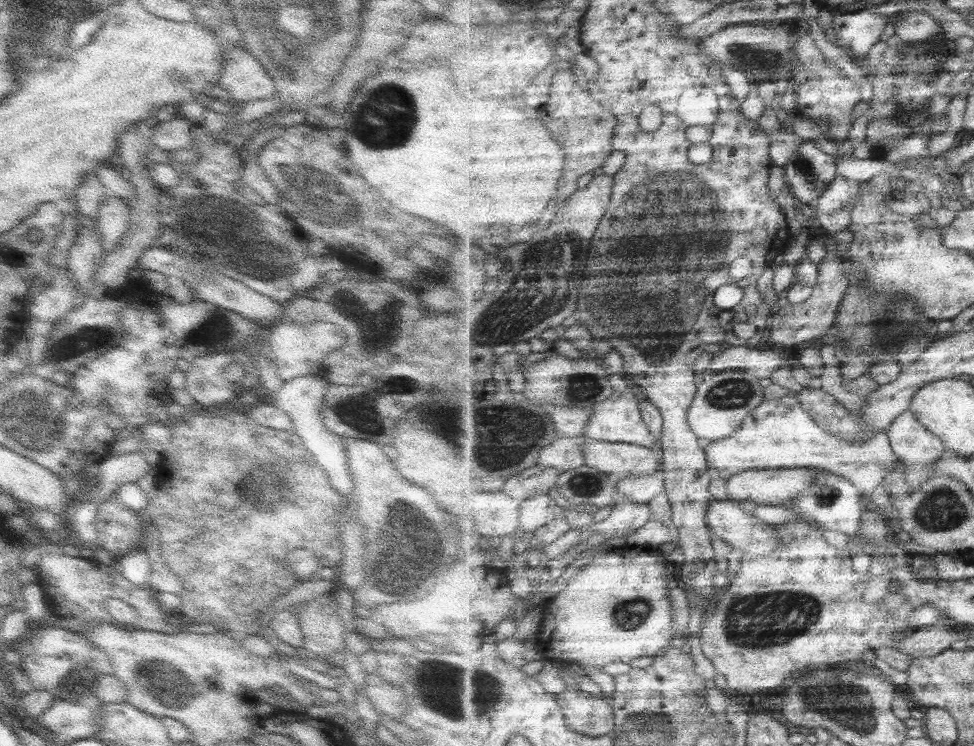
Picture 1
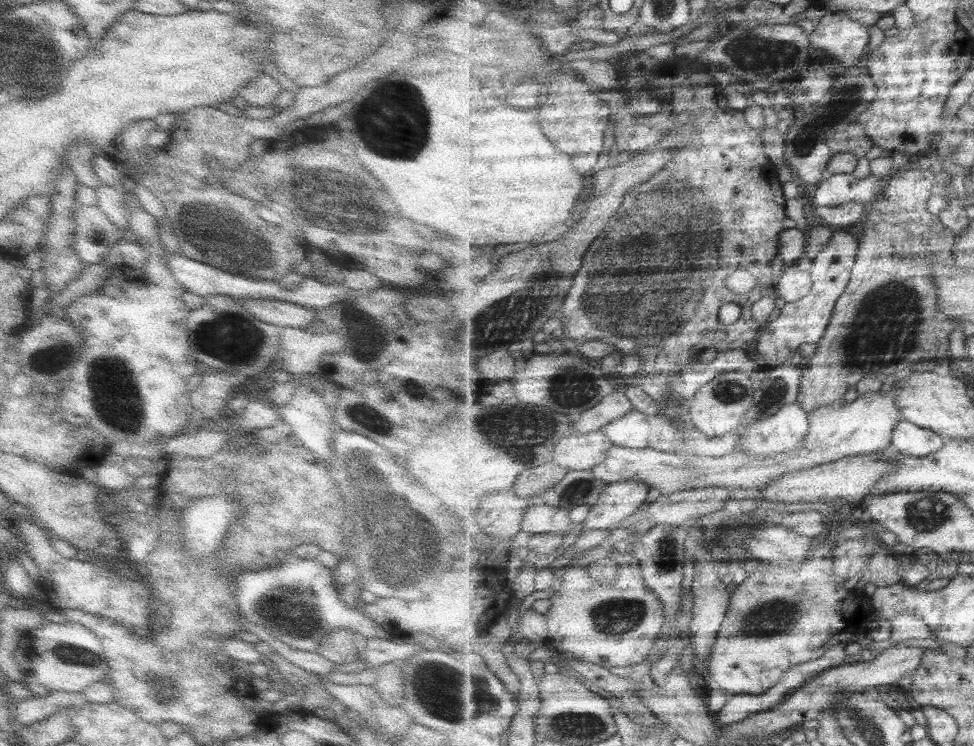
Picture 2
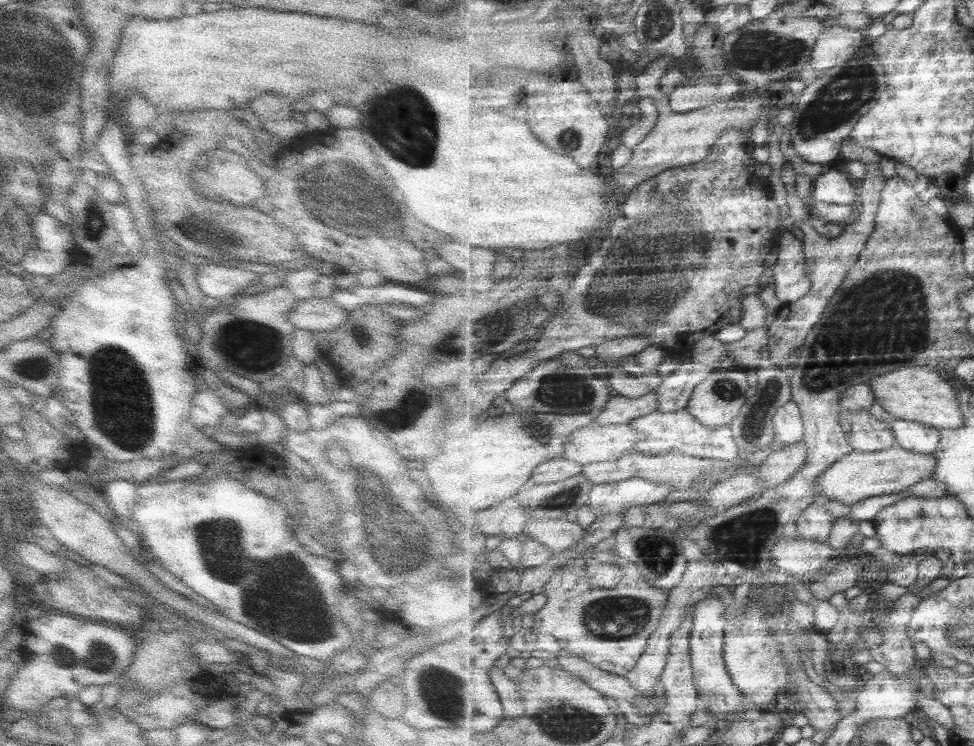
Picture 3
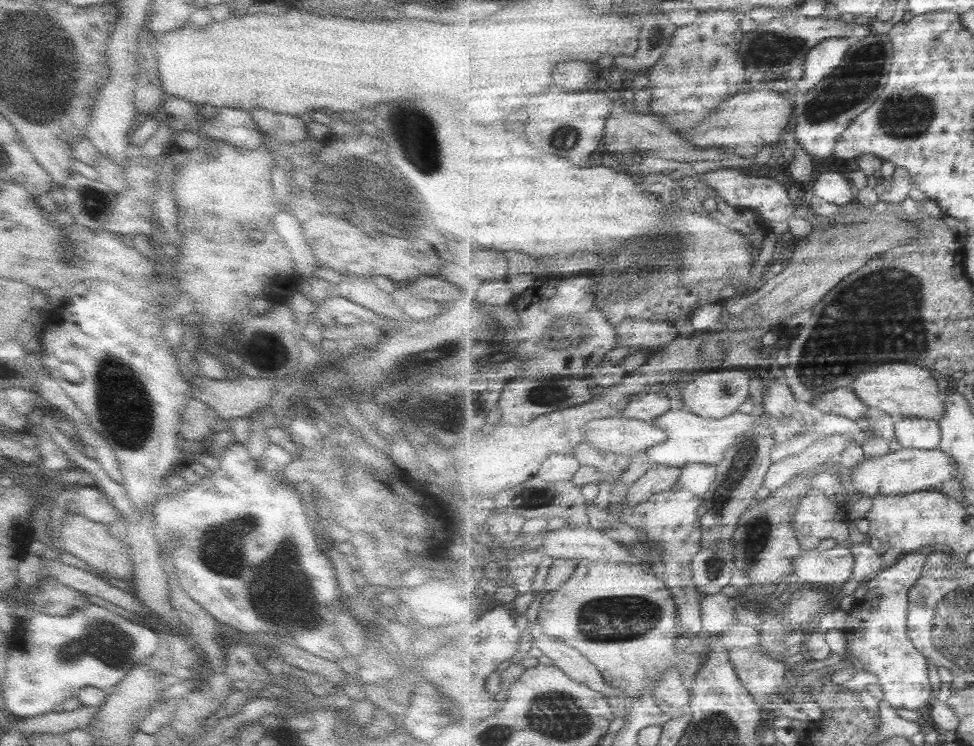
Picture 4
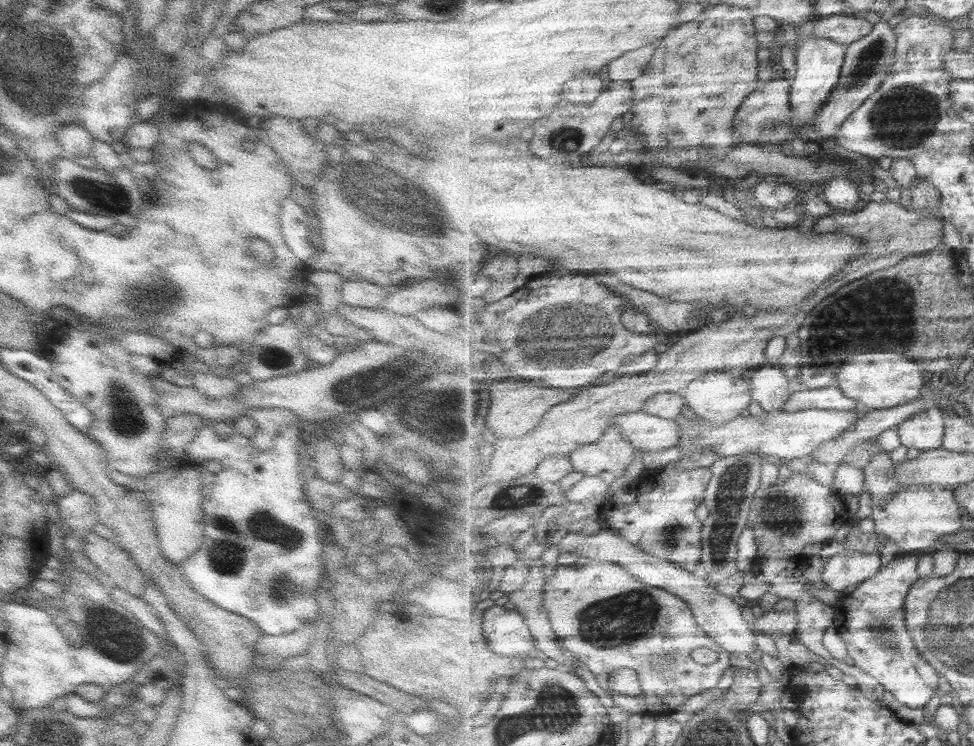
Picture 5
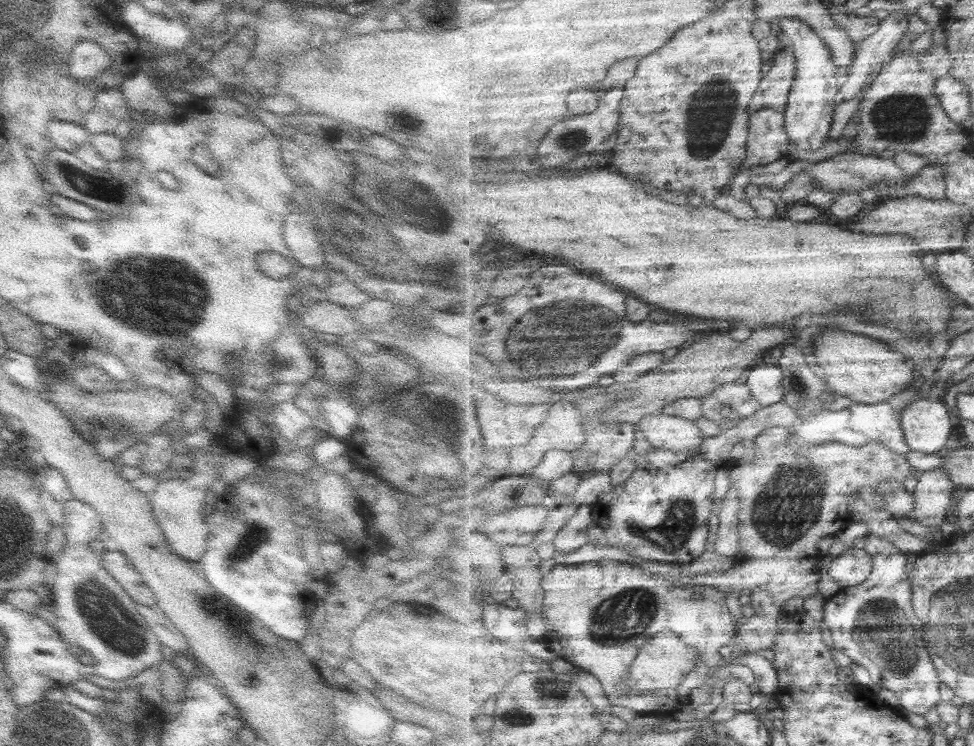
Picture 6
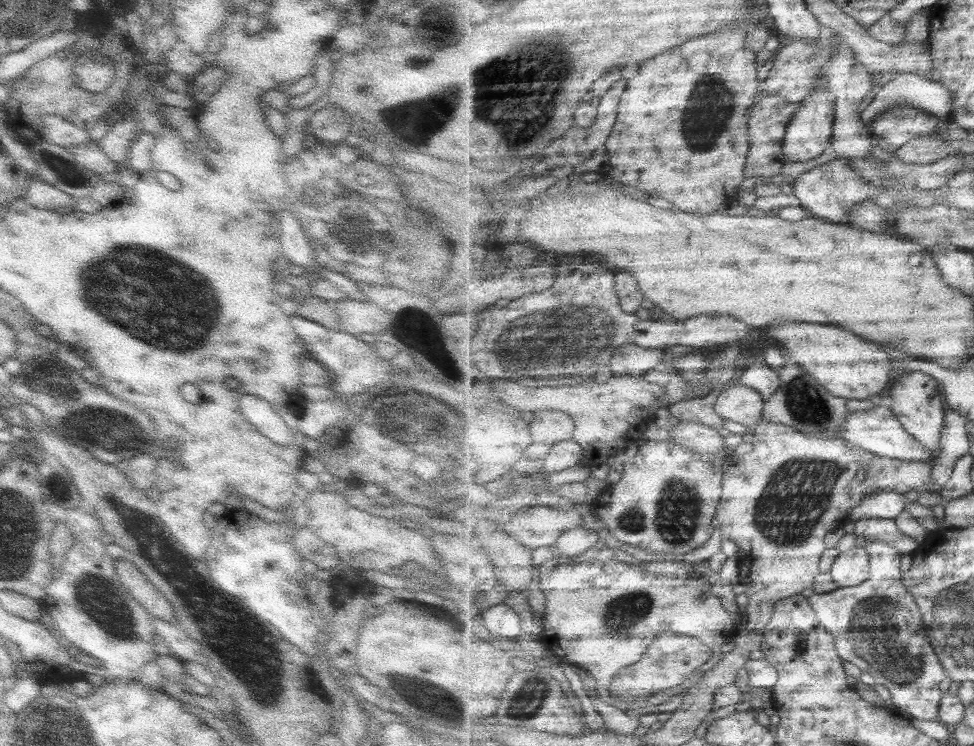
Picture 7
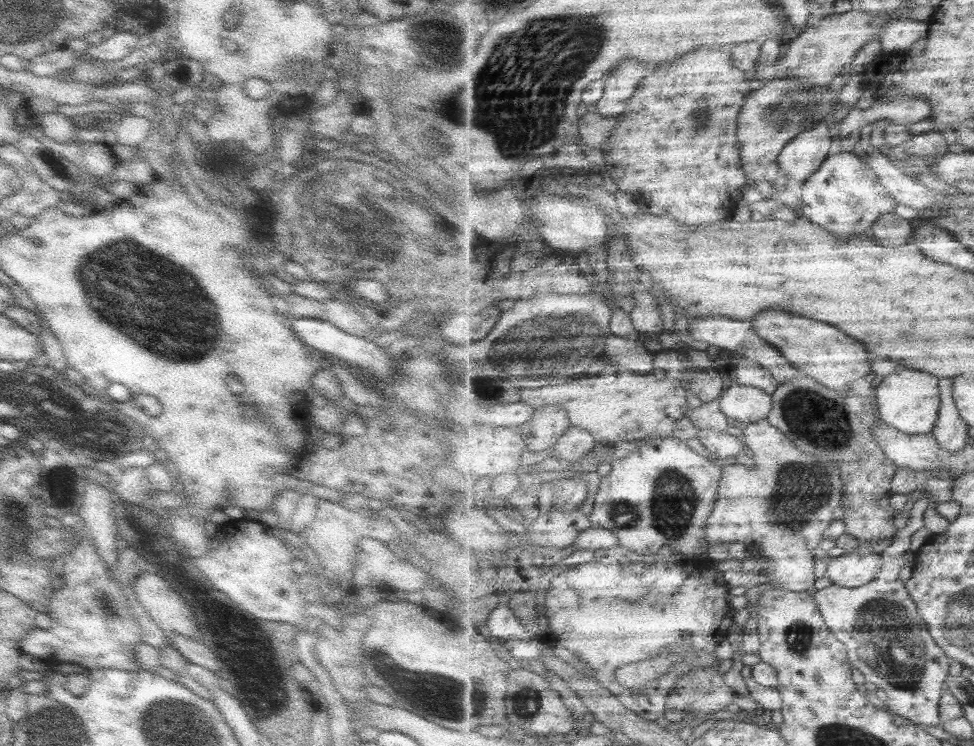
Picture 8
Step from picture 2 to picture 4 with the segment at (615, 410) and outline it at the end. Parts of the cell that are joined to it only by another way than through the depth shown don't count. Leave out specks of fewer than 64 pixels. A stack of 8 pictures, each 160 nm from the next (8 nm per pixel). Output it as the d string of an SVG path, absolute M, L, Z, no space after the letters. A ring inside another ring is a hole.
M661 391L636 396L620 416L651 421L674 408L674 400Z

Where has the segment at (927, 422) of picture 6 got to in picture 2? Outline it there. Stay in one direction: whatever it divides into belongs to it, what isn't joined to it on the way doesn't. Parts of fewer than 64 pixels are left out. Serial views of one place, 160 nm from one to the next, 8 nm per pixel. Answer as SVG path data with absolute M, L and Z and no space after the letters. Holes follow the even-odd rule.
M900 420L893 431L892 446L901 454L923 458L944 448L946 439L915 423Z

